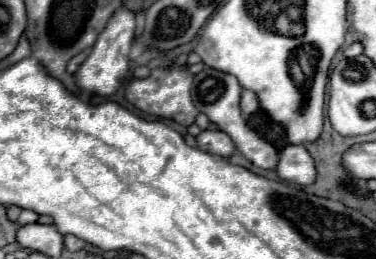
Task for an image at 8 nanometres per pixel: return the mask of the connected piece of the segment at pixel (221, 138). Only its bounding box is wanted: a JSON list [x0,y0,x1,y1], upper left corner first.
[197,129,235,157]

